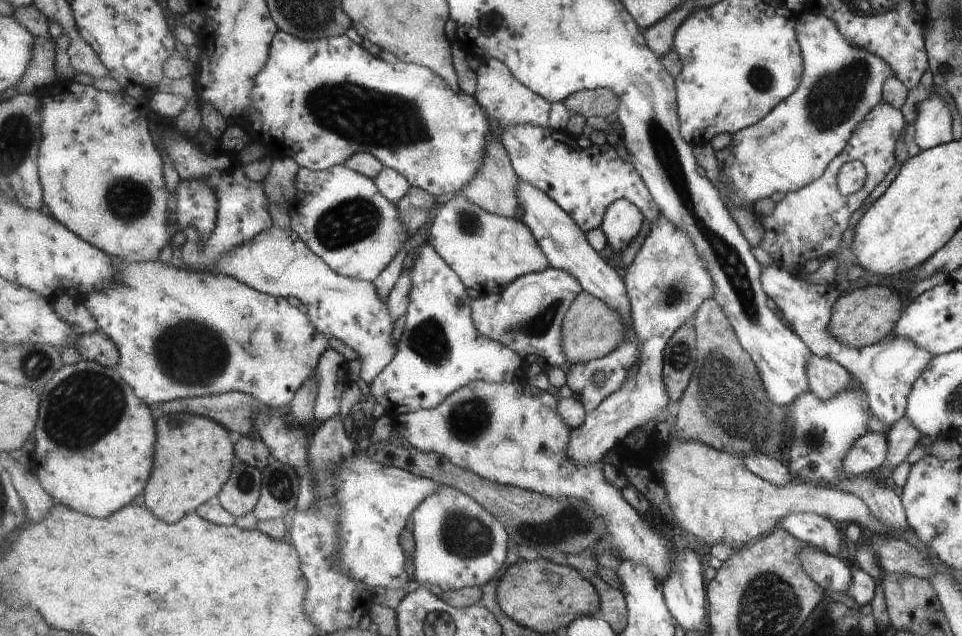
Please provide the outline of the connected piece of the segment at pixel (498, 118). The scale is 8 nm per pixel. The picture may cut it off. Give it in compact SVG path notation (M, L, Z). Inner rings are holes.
M500 59L483 61L477 72L475 95L496 126L509 127L520 123L535 124L547 129L550 127L553 102L538 94L531 87L520 82L512 69Z

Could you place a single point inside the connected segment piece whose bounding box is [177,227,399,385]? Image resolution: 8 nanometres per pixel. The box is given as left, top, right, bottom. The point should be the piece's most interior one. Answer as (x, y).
(278, 262)

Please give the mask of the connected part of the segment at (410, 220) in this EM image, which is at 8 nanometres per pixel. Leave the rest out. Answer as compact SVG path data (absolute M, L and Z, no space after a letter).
M413 186L408 196L397 204L405 227L412 236L419 231L420 227L432 220L436 206L440 205L437 202L438 198L435 194Z

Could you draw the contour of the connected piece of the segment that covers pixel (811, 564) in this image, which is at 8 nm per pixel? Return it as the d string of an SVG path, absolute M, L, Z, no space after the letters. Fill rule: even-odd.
M806 545L799 554L799 561L816 584L834 592L847 593L851 571L845 558L836 558Z

